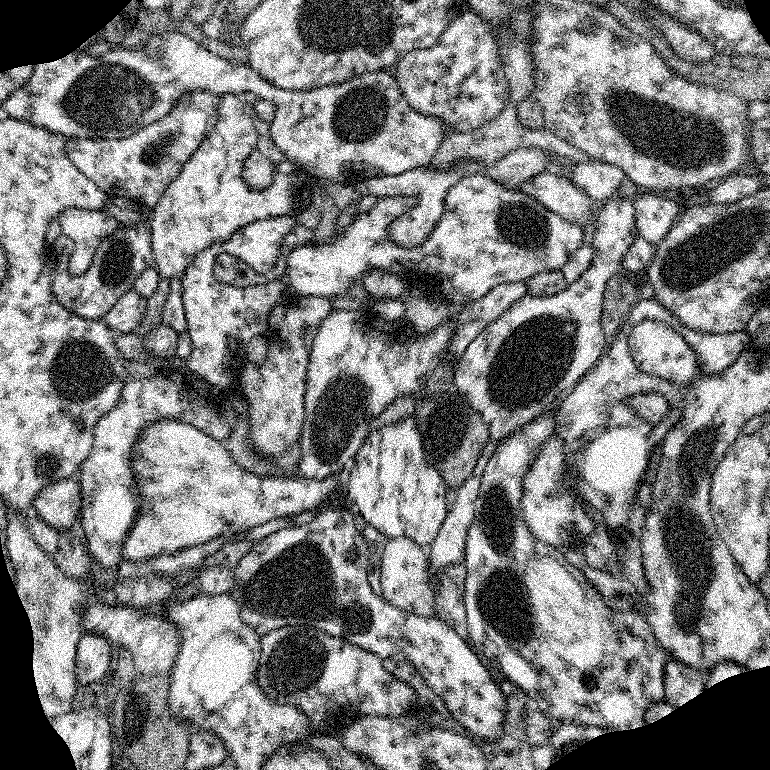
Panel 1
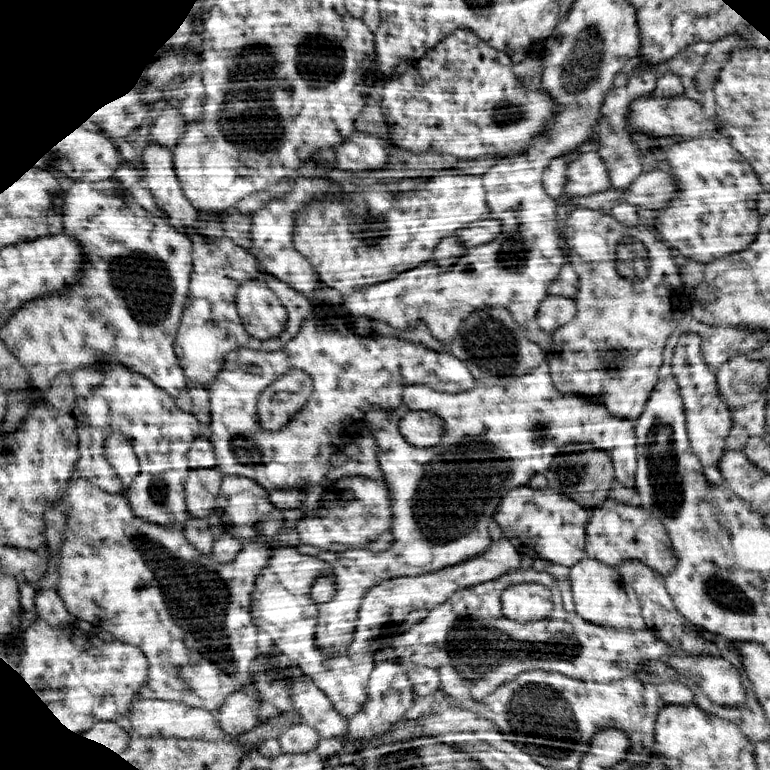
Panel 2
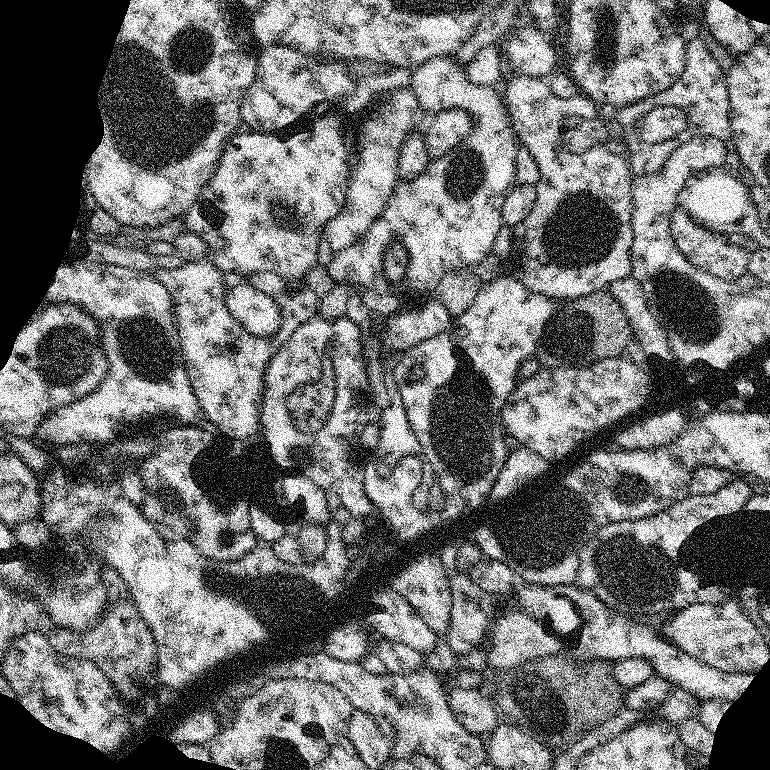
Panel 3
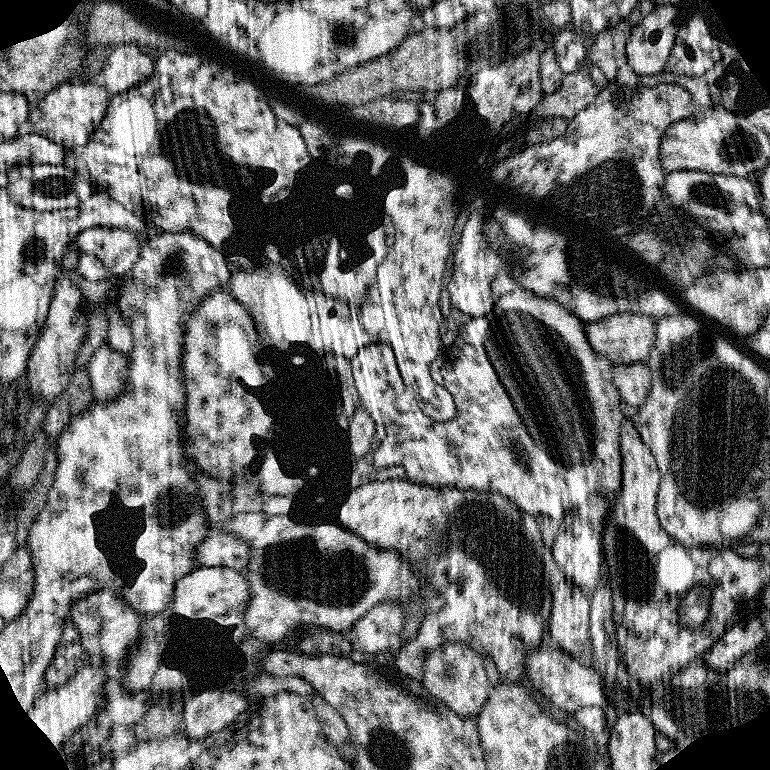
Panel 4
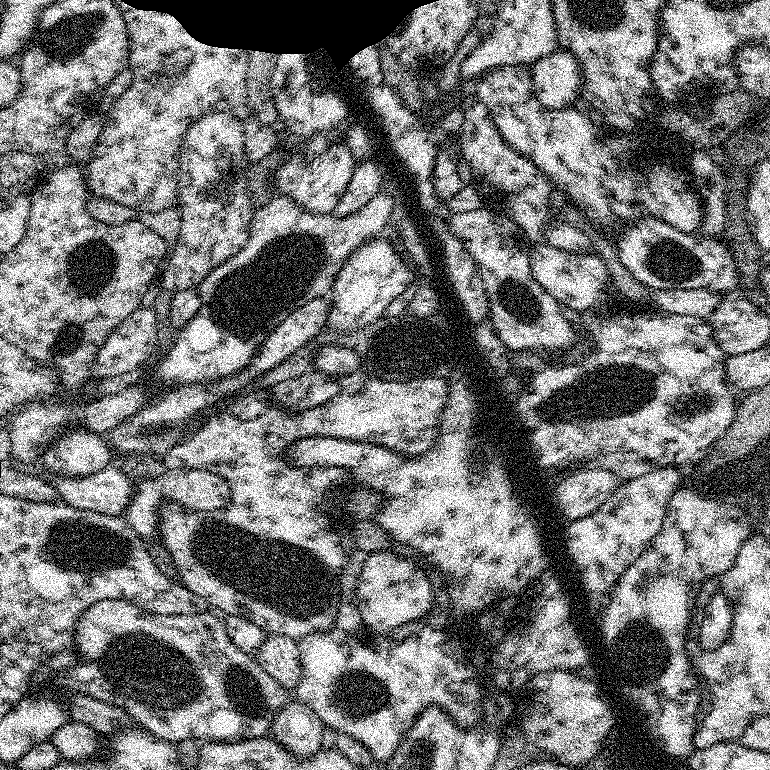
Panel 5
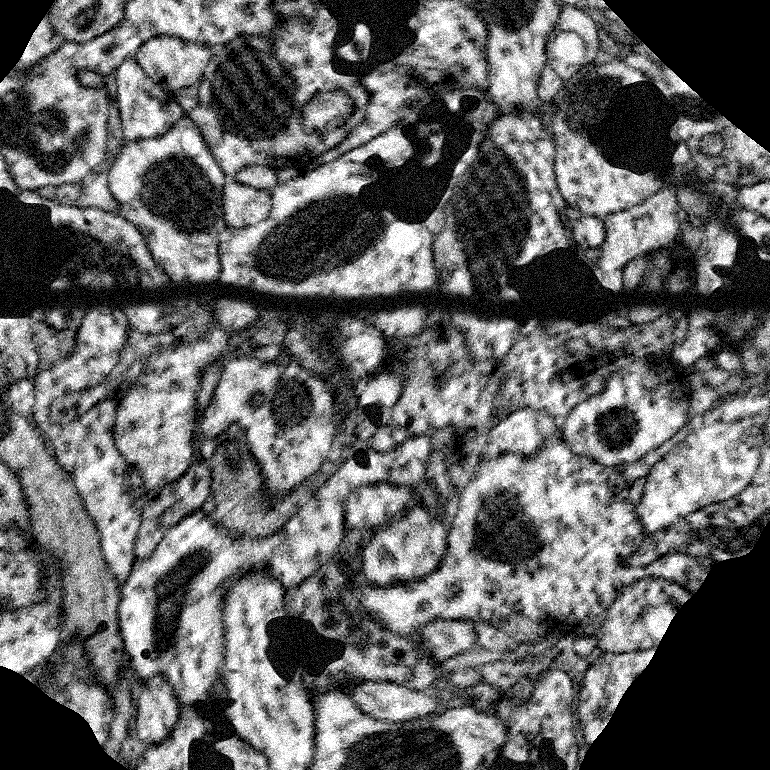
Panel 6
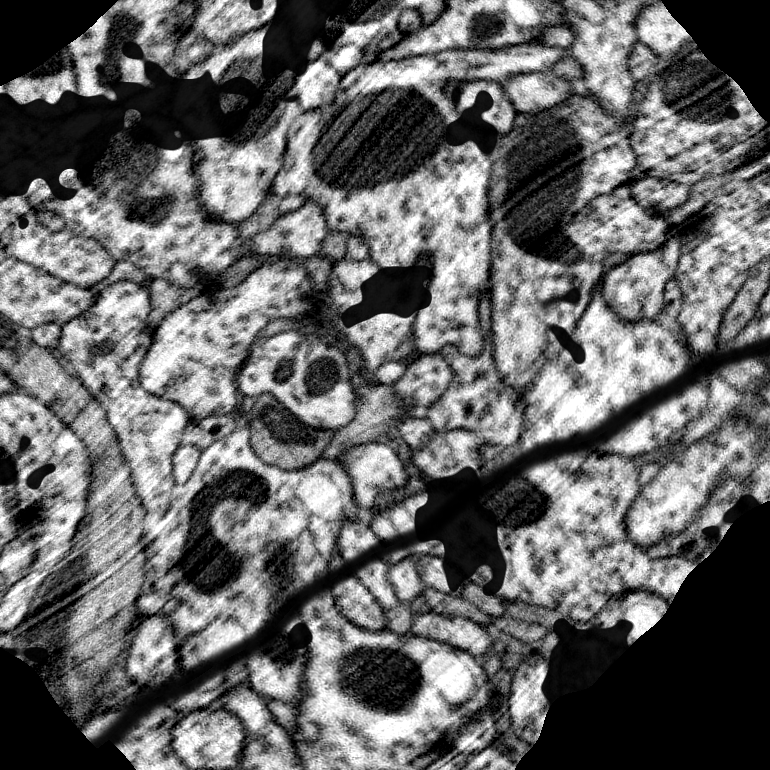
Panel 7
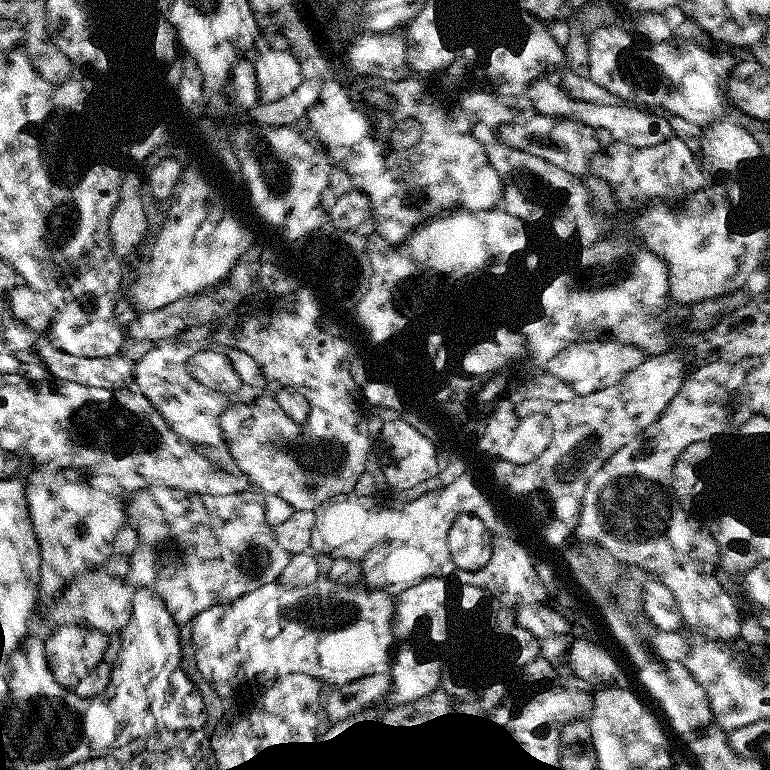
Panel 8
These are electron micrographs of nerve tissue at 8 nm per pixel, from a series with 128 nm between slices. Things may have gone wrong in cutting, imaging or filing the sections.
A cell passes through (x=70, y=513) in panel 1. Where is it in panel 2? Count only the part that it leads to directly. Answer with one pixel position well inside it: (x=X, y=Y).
(x=239, y=714)

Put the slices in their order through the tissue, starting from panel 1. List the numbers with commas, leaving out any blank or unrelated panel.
1, 3, 2, 8, 5, 4, 7, 6

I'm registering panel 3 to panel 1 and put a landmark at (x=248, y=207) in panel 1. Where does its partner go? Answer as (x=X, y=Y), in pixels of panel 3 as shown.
(x=272, y=341)

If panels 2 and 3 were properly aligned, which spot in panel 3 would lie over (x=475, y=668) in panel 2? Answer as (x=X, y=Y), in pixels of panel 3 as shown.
(x=545, y=549)

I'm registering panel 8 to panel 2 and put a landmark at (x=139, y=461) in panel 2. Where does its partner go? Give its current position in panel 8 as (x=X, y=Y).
(x=223, y=556)

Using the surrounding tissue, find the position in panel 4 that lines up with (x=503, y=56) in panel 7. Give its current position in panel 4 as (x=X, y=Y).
(x=610, y=577)

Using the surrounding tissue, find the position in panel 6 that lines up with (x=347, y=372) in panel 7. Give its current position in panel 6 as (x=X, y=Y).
(x=317, y=400)

